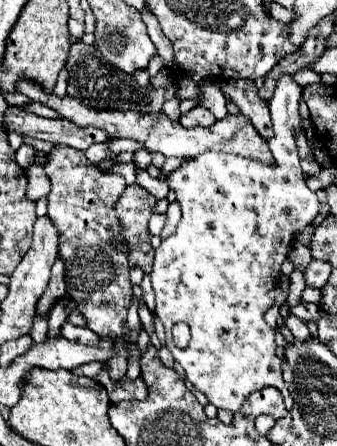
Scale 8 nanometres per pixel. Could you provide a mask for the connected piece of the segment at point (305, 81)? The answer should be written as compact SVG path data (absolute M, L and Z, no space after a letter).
M313 69L299 71L299 73L295 73L293 77L295 77L295 81L297 81L301 87L305 87L305 85L309 85L309 83L317 83L317 81L321 81L321 75L319 75L319 73L313 73Z

